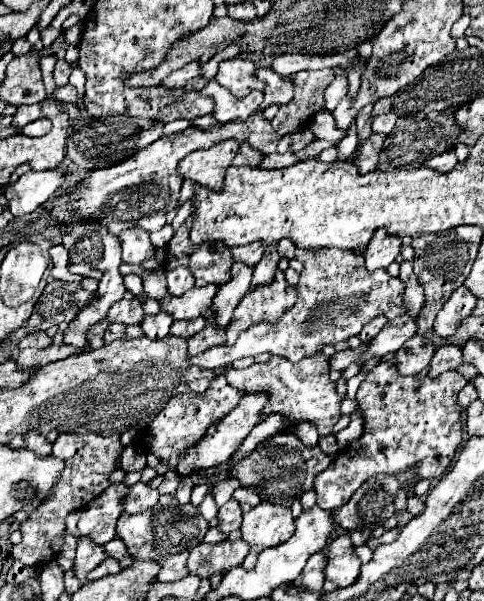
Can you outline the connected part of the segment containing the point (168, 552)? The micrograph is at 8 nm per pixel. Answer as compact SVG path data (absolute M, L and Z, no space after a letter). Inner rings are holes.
M161 496L157 506L143 512L143 514L135 514L135 516L123 514L117 522L117 528L119 528L117 536L119 538L107 542L105 552L107 552L107 556L115 558L123 568L129 568L135 560L155 560L161 564L161 572L159 572L161 582L175 582L175 580L189 576L187 554L199 542L203 542L203 538L209 530L209 522L201 516L199 508L195 508L193 504L179 504L175 496Z

